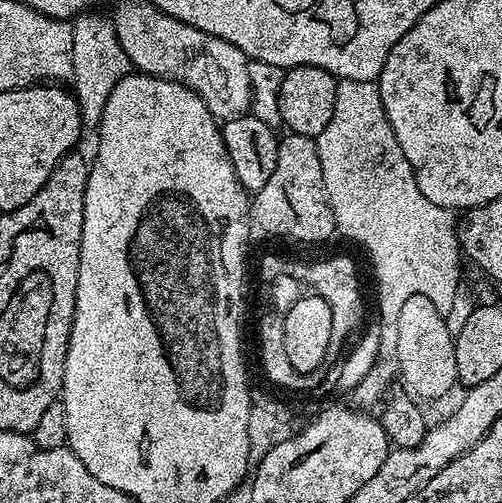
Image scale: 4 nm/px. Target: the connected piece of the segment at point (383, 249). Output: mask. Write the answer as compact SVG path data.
M339 80L334 117L315 141L337 232L361 243L372 258L381 317L394 325L402 305L415 295L434 301L437 311L447 313L462 287L458 223L452 220L453 212L434 205L418 189L414 169L390 129L379 82Z

